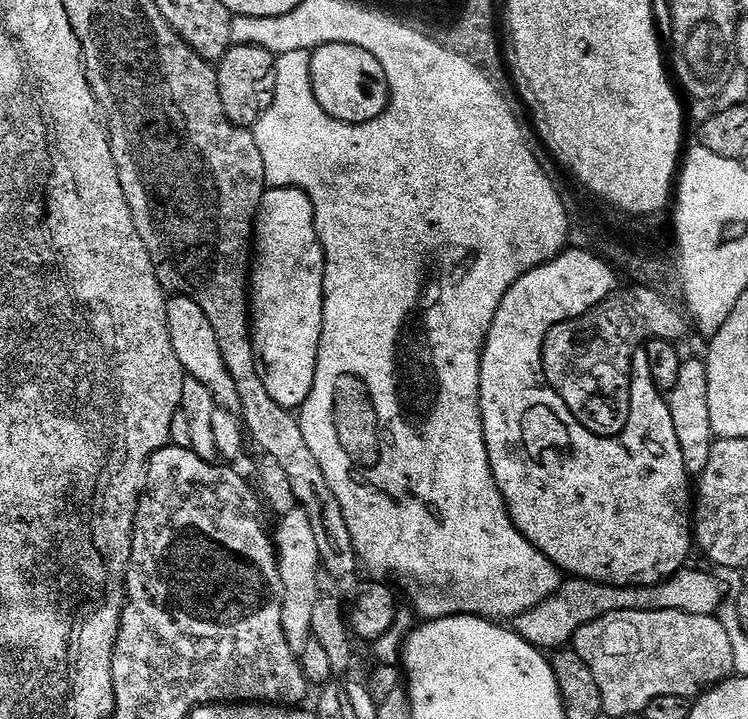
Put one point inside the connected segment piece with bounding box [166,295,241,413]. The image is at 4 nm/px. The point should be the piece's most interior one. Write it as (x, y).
(193, 338)

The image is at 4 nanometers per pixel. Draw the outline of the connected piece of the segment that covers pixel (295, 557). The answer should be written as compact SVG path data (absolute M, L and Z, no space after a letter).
M296 507L285 516L279 517L275 535L278 537L278 559L280 561L280 597L282 598L282 630L290 650L300 654L306 642L312 639L314 622L314 602L318 599L318 582L322 579L320 564L322 557L318 554L318 542L314 539L314 530L306 510Z

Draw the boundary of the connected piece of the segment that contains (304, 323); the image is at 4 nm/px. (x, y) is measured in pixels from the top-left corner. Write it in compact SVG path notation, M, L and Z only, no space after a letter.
M268 188L256 212L254 255L250 261L250 323L252 345L262 369L266 391L278 406L299 409L314 386L318 346L324 321L324 248L316 229L314 206L297 188Z

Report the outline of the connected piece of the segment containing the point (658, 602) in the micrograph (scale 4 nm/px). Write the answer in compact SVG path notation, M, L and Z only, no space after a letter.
M685 566L658 584L617 588L615 584L596 584L593 580L568 578L553 596L529 612L515 617L514 630L526 642L541 650L560 650L571 645L577 630L618 610L682 610L686 614L716 616L720 608L720 584L708 572Z

